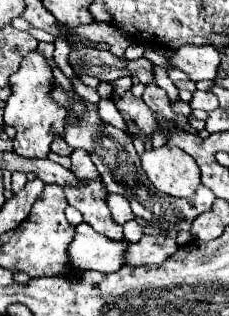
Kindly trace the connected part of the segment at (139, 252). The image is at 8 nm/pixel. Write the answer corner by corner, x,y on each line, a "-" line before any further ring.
144,235
138,243
132,243
124,251
124,265
142,267
152,263
162,263
170,253
174,253
176,241
170,235

